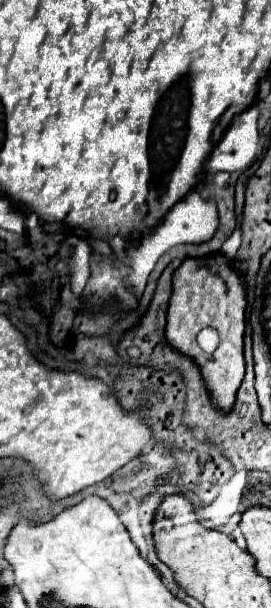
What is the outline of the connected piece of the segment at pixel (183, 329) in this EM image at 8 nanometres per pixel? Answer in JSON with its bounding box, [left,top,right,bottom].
[166,256,246,414]

